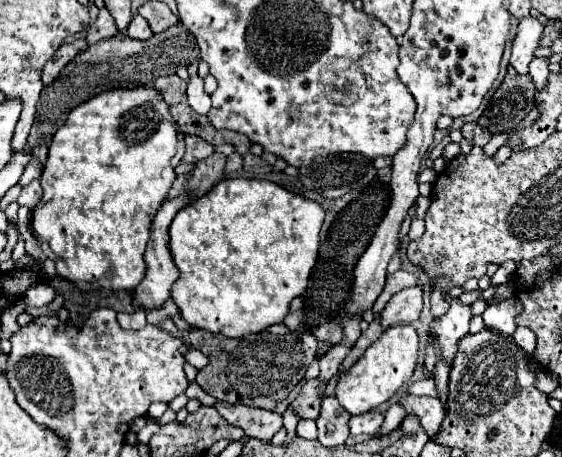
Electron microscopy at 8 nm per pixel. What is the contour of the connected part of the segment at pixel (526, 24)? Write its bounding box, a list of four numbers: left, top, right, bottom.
[510,17,542,75]

